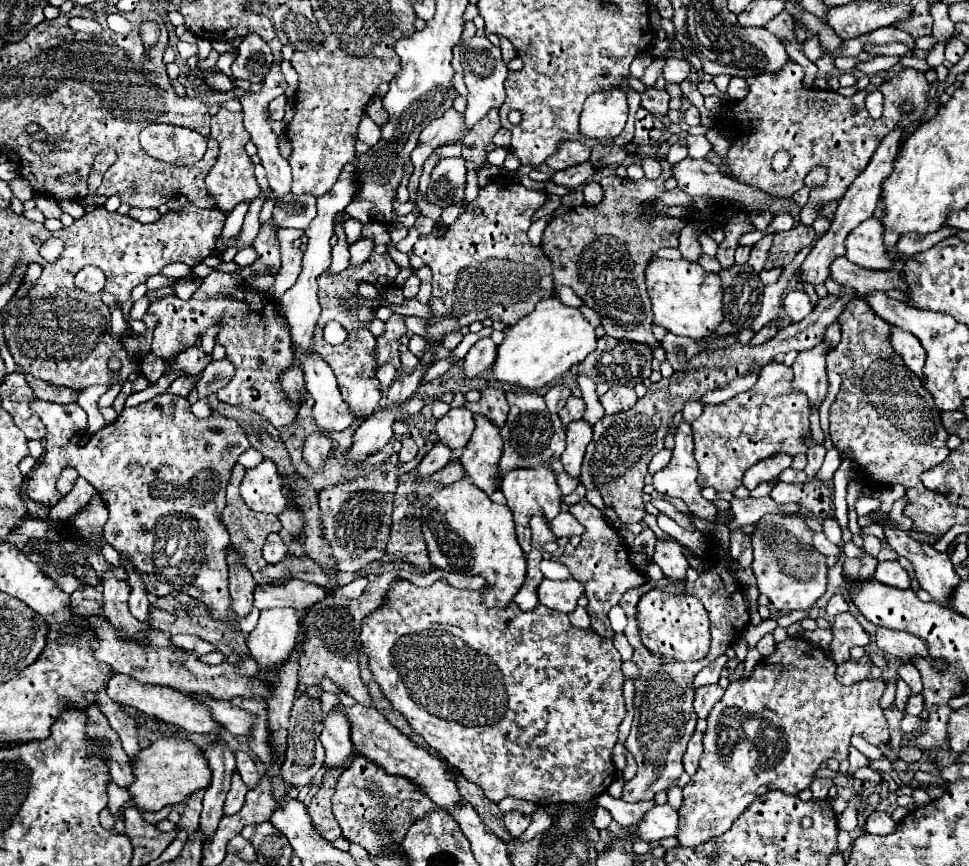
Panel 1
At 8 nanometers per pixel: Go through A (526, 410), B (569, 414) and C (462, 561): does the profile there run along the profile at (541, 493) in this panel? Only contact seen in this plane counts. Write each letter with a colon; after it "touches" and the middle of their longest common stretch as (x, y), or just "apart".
A: touches (535, 466)
B: apart
C: touches (515, 530)

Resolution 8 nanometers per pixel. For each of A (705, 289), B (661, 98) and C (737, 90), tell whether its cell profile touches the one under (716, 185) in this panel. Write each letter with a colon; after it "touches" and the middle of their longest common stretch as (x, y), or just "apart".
A: apart
B: apart
C: apart

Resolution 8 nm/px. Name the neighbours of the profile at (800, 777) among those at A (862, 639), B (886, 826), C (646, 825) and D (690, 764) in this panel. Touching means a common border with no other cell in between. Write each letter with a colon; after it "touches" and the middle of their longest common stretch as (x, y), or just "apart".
A: touches (831, 656)
B: apart
C: touches (677, 824)
D: touches (701, 755)

